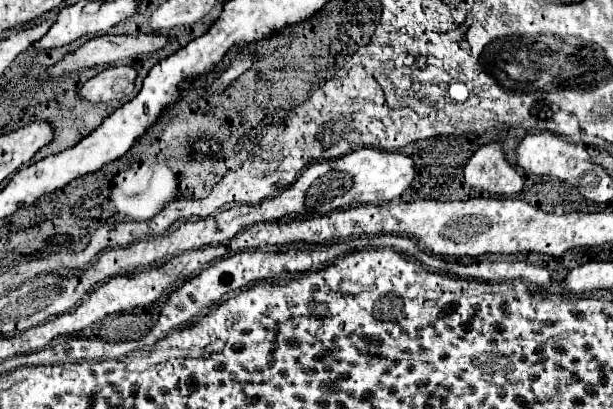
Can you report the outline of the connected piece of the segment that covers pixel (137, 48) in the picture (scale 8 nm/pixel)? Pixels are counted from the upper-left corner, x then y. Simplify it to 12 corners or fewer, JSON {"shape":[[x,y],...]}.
{"shape":[[165,33],[101,35],[67,55],[49,75],[115,65],[167,45]]}

